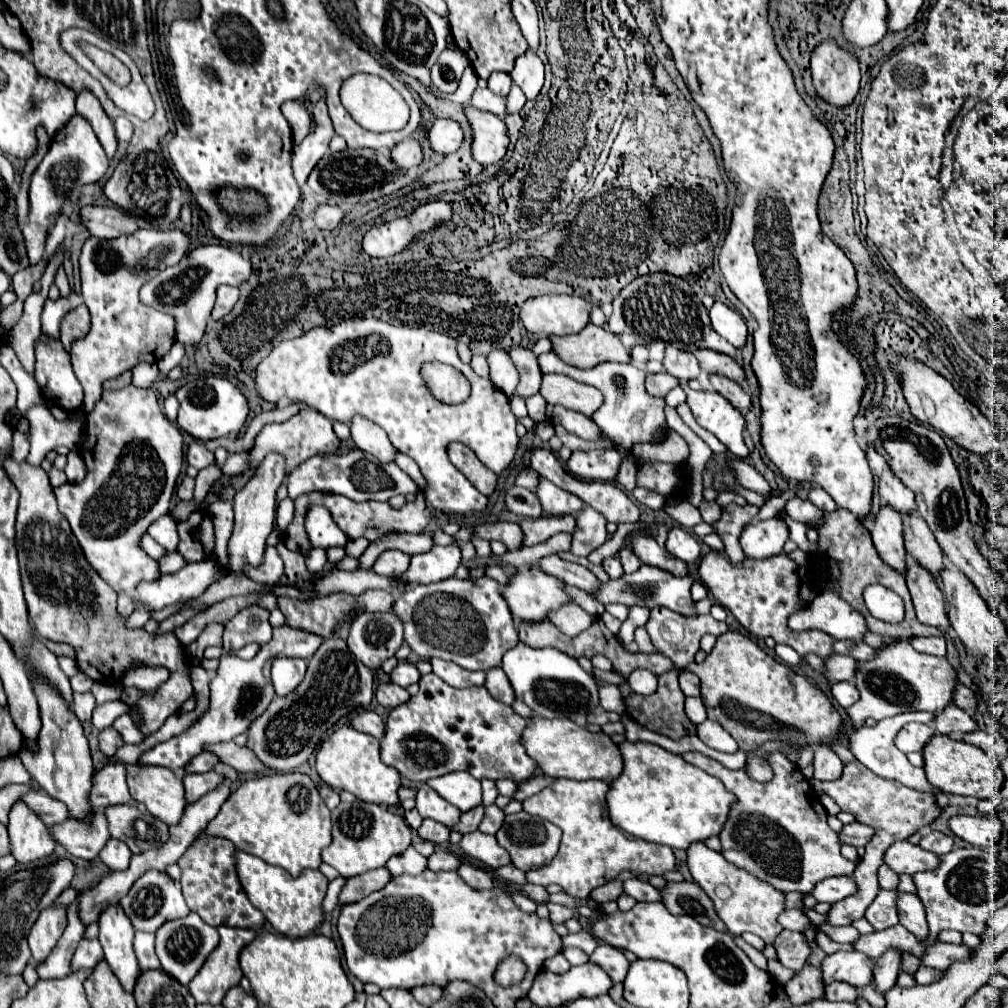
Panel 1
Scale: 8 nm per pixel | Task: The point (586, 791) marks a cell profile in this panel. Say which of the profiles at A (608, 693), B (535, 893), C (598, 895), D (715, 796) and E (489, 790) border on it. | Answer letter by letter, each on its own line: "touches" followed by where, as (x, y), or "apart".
A: apart
B: touches (537, 884)
C: touches (600, 885)
D: touches (646, 840)
E: apart

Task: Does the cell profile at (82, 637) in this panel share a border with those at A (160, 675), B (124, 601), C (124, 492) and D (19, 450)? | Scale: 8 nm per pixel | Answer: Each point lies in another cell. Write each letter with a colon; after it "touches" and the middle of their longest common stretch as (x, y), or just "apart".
A: touches (150, 667)
B: touches (117, 609)
C: touches (79, 544)
D: touches (15, 459)

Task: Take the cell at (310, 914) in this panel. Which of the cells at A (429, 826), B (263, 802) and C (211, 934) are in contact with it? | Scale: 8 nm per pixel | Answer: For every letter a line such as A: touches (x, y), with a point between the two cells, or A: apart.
A: apart
B: touches (275, 864)
C: apart

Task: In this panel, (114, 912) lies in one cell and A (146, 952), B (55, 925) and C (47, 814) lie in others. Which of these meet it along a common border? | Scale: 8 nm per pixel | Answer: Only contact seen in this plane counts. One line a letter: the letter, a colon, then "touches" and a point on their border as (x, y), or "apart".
A: touches (135, 952)
B: apart
C: apart

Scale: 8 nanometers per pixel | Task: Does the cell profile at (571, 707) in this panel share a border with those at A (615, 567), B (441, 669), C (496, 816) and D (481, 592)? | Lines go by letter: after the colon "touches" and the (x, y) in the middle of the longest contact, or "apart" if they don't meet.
A: apart
B: apart
C: apart
D: touches (506, 652)

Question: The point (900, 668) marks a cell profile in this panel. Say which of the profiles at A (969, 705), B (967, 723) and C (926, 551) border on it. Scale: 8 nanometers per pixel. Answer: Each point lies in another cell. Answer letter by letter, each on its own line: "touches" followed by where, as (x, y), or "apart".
A: touches (954, 693)
B: touches (944, 709)
C: apart

